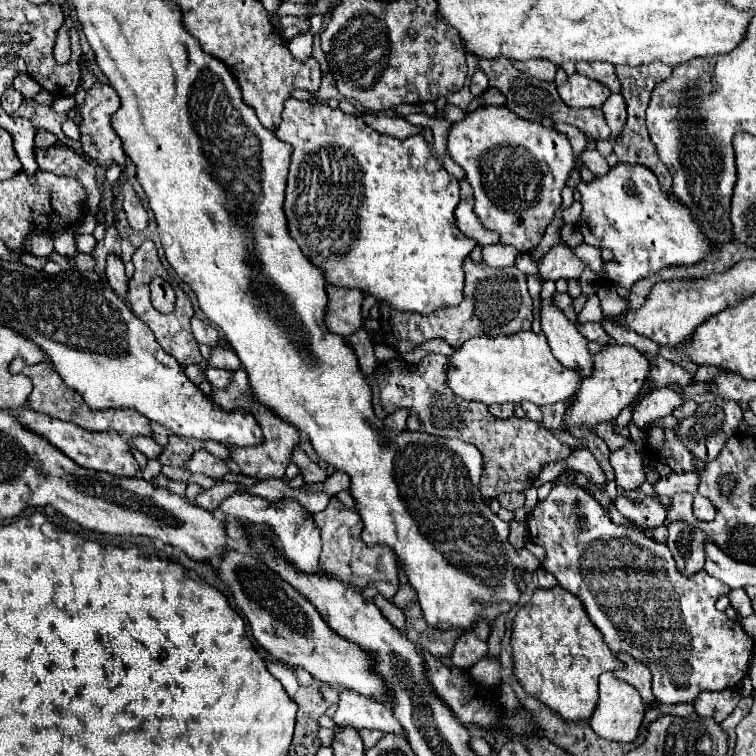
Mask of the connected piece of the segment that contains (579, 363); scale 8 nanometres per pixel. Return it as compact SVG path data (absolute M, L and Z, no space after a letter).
M552 280L542 283L542 305L540 305L540 321L542 331L548 339L548 345L554 357L564 365L576 369L582 377L592 373L592 353L588 351L588 341L580 335L576 325L552 303L556 293L556 285Z

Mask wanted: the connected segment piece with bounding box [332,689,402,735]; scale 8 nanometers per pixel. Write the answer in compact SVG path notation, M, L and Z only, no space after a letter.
M342 689L338 709L334 713L336 725L350 725L354 729L378 729L382 733L402 733L400 723L394 719L392 709L376 699L364 699L356 691Z

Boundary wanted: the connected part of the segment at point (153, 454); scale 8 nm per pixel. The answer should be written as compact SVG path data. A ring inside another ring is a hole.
M134 437L134 439L132 439L132 445L134 445L134 449L142 451L148 459L158 459L158 455L160 455L160 451L162 451L162 447L156 445L156 443L152 441L152 437Z

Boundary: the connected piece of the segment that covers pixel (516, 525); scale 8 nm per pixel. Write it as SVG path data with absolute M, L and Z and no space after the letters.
M510 521L510 543L514 547L524 547L526 543L526 525L520 521Z

